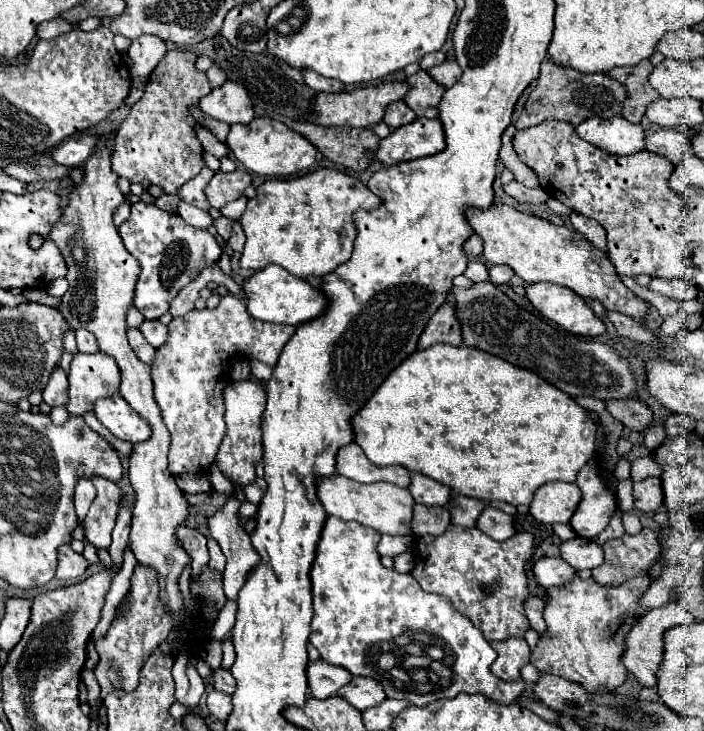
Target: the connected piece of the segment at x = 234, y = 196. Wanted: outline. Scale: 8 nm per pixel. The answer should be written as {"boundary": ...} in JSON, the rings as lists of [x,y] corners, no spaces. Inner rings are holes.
{"boundary":[[[240,170],[232,172],[232,174],[216,172],[214,178],[210,180],[210,184],[206,186],[206,196],[208,196],[210,206],[220,210],[228,202],[238,200],[244,194],[244,188],[250,186],[250,182],[252,182],[252,178],[248,172],[240,172]]]}

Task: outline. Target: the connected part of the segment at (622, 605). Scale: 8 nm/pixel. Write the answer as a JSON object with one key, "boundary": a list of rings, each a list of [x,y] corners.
{"boundary":[[[574,576],[574,580],[566,586],[548,588],[544,610],[544,620],[548,628],[544,634],[540,634],[540,642],[532,650],[530,664],[542,672],[552,672],[566,680],[578,682],[580,686],[586,688],[588,694],[602,694],[606,690],[616,690],[628,678],[628,670],[622,664],[622,654],[626,650],[626,634],[634,628],[638,618],[642,618],[648,612],[644,606],[640,606],[640,598],[648,586],[650,578],[646,576],[636,576],[632,580],[622,582],[620,586],[602,586],[592,578],[582,580],[580,576]]]}

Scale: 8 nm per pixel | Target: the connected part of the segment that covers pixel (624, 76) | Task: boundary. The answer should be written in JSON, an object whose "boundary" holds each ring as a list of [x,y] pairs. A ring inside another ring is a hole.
{"boundary":[[[642,60],[636,66],[628,66],[628,68],[616,68],[606,72],[606,76],[618,80],[620,84],[626,86],[626,102],[622,102],[622,116],[630,122],[640,122],[648,102],[656,100],[660,94],[650,86],[648,76],[652,72],[652,64],[650,60]]]}

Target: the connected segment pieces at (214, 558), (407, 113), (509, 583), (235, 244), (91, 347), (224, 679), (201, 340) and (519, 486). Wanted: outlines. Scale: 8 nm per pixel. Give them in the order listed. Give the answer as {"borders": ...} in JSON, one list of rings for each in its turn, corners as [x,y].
{"borders":[[[[208,538],[208,550],[210,550],[210,568],[224,570],[226,560],[224,560],[224,554],[222,554],[222,550],[214,538]]],[[[398,100],[398,102],[392,102],[384,114],[384,122],[390,126],[390,130],[396,130],[404,124],[410,124],[416,120],[416,114],[406,106],[404,100]]],[[[448,526],[440,536],[416,538],[412,576],[430,594],[448,596],[454,608],[482,630],[488,642],[522,638],[530,628],[524,614],[528,590],[528,568],[536,558],[534,536],[518,532],[504,542],[496,542],[478,528]]],[[[238,220],[232,224],[232,238],[228,240],[228,244],[230,244],[230,248],[232,248],[234,252],[240,252],[242,246],[244,246],[244,232],[242,232]]],[[[78,330],[78,332],[74,332],[76,334],[76,346],[78,346],[78,352],[86,352],[86,354],[90,354],[90,352],[96,352],[98,350],[98,344],[94,342],[94,336],[88,332],[88,330]]],[[[224,668],[214,670],[214,688],[224,694],[234,694],[236,682],[234,682],[234,676],[230,674],[230,670],[224,670]]],[[[224,296],[214,310],[190,310],[168,324],[168,340],[156,348],[152,360],[154,398],[162,410],[162,420],[172,434],[168,470],[178,474],[194,474],[206,470],[218,452],[226,434],[224,424],[224,386],[228,386],[228,364],[236,356],[248,356],[264,364],[276,364],[284,344],[294,334],[294,326],[274,326],[246,314],[242,300]]],[[[440,342],[440,344],[434,344],[426,350],[416,350],[414,354],[410,354],[410,358],[406,358],[406,362],[402,362],[402,366],[392,370],[390,378],[386,378],[386,382],[382,382],[382,386],[372,394],[372,398],[352,416],[350,424],[354,430],[354,442],[364,450],[366,458],[372,464],[376,464],[376,466],[404,466],[410,472],[420,472],[420,474],[426,474],[426,476],[438,480],[440,484],[448,486],[456,494],[482,498],[488,502],[504,500],[514,506],[530,504],[536,488],[540,488],[546,482],[554,482],[554,480],[576,482],[578,470],[594,456],[594,450],[596,450],[596,424],[588,418],[588,410],[578,406],[568,394],[562,394],[558,388],[550,386],[548,382],[542,382],[542,378],[538,378],[534,372],[522,370],[498,356],[492,356],[488,352],[482,352],[478,348],[464,346],[464,344],[452,346],[452,344]]]]}

